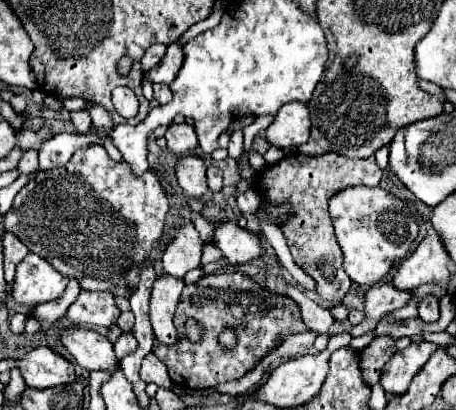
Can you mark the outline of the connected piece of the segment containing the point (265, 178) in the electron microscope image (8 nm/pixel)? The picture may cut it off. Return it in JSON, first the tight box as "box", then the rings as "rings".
{"box":[255,152,381,300],"rings":[[[335,152],[323,156],[301,156],[287,154],[273,166],[265,166],[255,174],[255,190],[263,200],[275,206],[289,206],[291,214],[285,222],[281,222],[281,232],[287,240],[293,260],[315,278],[317,292],[325,300],[341,300],[351,280],[343,270],[343,252],[337,244],[333,232],[333,220],[329,214],[329,200],[337,194],[337,190],[345,190],[351,186],[377,186],[381,180],[381,170],[371,158],[347,158]]]}

